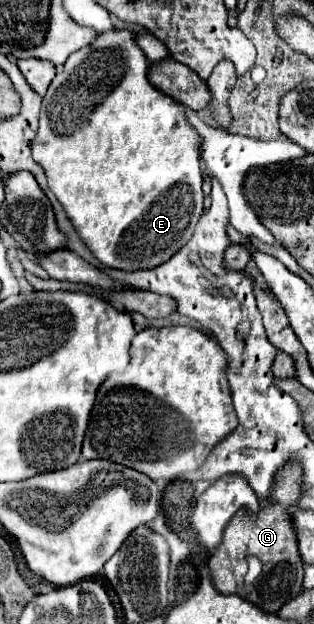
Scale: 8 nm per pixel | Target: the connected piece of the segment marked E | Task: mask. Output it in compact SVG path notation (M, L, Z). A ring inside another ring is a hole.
M112 30L112 32L100 34L90 46L74 52L74 56L70 56L66 60L64 70L60 74L56 74L56 78L52 80L46 96L42 98L40 130L32 142L32 158L42 166L46 180L48 180L48 188L54 192L54 196L62 204L68 220L72 222L72 226L78 232L84 246L104 266L116 268L116 270L126 270L126 272L156 268L158 264L164 264L166 260L170 260L192 238L194 226L196 226L198 218L202 216L202 202L204 202L202 174L200 174L200 150L198 150L202 140L196 134L196 130L188 124L184 110L170 96L154 92L154 86L146 78L148 68L150 68L150 62L144 56L144 52L134 44L134 34L130 30Z

